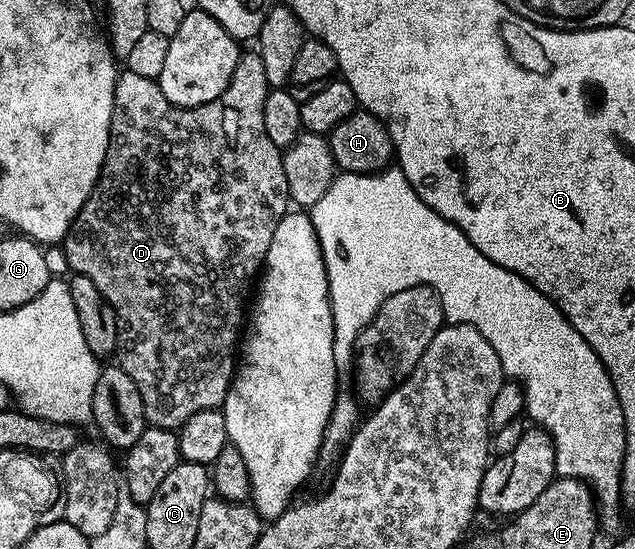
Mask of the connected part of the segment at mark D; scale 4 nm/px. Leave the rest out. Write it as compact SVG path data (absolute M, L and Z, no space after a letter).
M259 52L241 53L238 68L234 68L234 76L226 92L210 100L210 104L195 106L193 110L181 110L179 106L170 105L164 93L160 91L157 79L135 75L130 69L125 69L117 77L112 123L108 129L108 152L100 170L100 179L96 181L92 195L72 221L72 228L62 243L62 249L64 258L68 261L69 271L94 280L94 288L98 288L110 308L114 308L118 324L118 365L127 372L130 380L134 380L134 384L138 384L149 426L175 431L186 420L190 420L194 412L223 407L228 389L232 387L238 365L238 343L241 341L242 327L246 322L244 297L248 294L248 281L252 277L253 281L261 273L264 257L274 236L274 228L290 210L284 156L281 147L276 146L270 136L266 136L264 105L269 89L266 67L262 65Z

